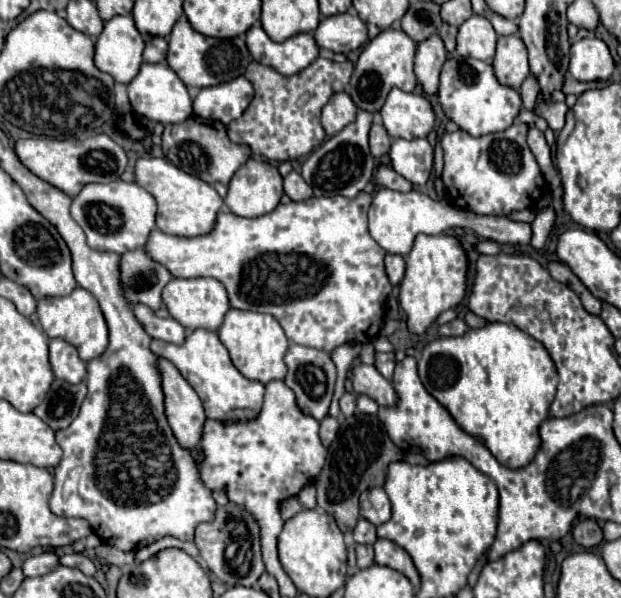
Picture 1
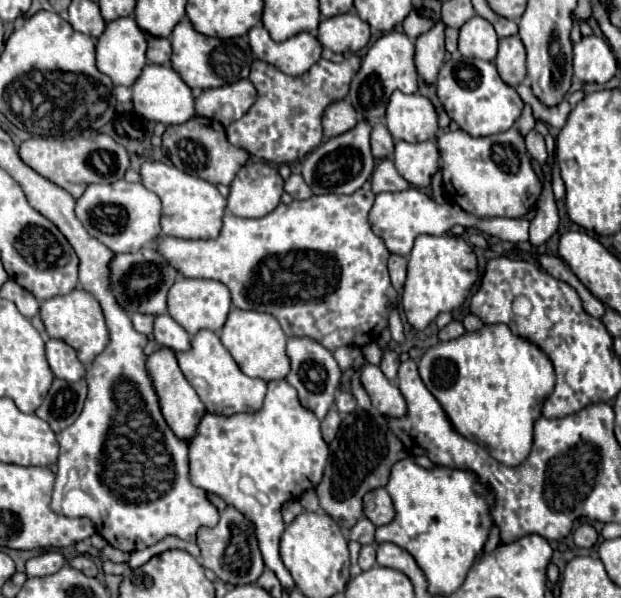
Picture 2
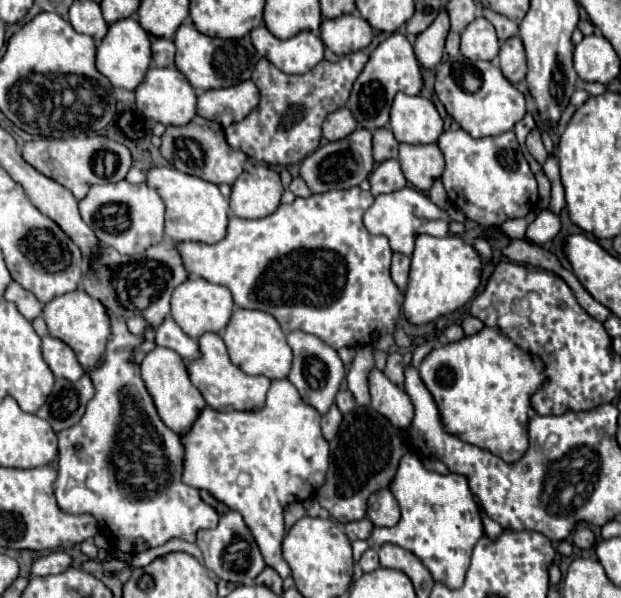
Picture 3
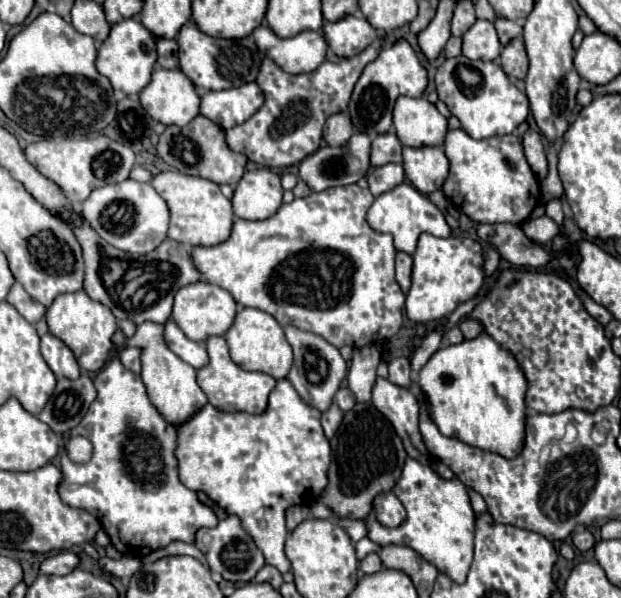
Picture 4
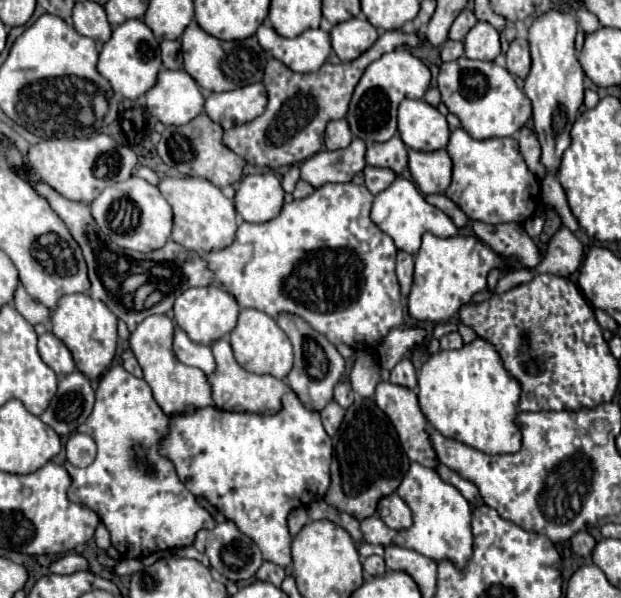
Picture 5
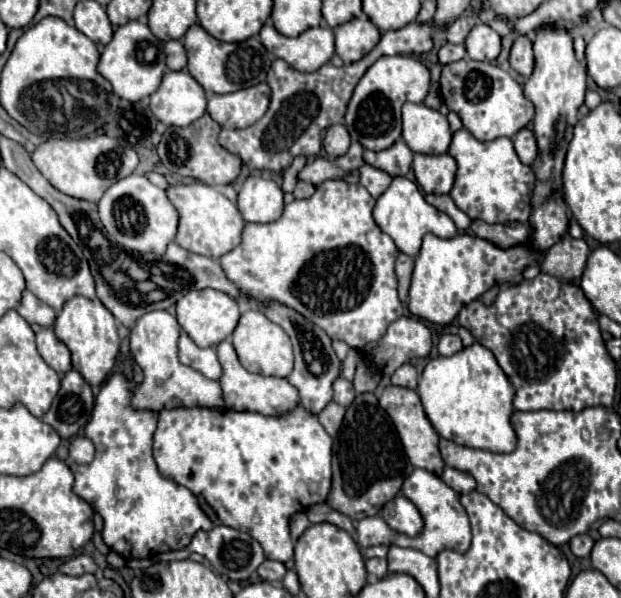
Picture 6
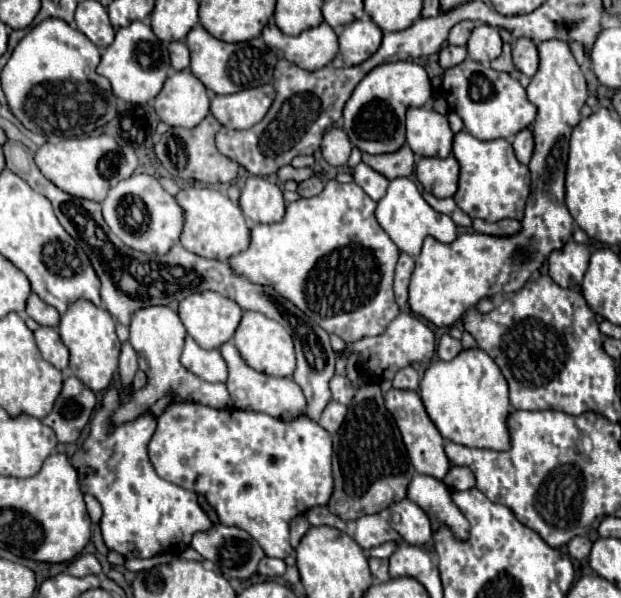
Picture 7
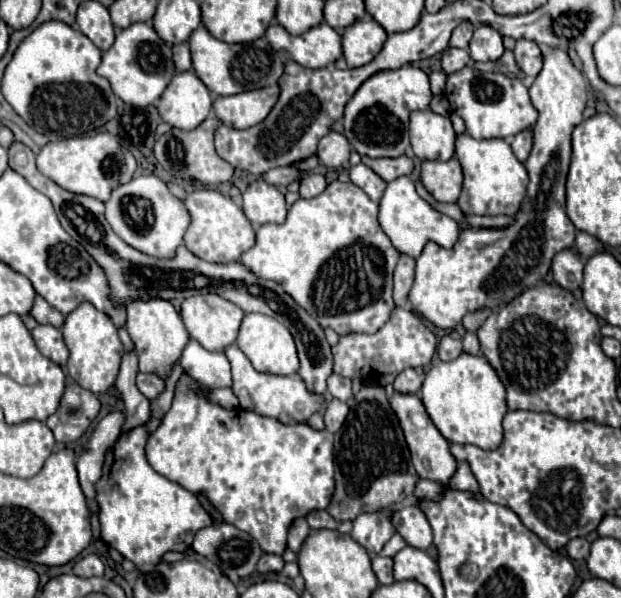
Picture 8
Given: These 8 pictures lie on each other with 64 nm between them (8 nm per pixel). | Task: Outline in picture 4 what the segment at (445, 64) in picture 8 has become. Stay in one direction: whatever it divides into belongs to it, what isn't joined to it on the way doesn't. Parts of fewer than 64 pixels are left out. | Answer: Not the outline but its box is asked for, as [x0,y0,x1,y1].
[444,36,462,58]

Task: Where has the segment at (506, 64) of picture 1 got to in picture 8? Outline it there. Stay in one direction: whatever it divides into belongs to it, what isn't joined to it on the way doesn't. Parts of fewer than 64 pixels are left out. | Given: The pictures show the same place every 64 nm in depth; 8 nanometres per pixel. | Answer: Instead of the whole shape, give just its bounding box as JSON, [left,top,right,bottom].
[514,40,542,78]

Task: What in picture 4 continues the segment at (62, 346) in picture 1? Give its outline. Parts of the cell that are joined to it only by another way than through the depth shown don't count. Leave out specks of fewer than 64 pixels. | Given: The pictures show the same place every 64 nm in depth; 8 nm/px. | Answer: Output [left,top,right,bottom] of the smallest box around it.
[40,334,80,378]

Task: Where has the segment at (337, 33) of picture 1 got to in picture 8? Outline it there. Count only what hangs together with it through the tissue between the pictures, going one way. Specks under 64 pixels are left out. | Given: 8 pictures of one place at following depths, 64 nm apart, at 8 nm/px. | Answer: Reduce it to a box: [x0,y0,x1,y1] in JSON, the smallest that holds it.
[342,20,386,68]

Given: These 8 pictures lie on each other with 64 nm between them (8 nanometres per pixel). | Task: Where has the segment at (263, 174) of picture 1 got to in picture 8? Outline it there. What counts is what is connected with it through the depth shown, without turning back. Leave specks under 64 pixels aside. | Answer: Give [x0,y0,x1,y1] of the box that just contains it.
[242,178,288,224]

